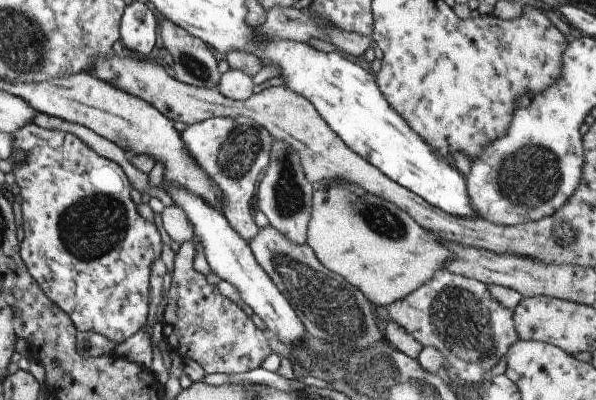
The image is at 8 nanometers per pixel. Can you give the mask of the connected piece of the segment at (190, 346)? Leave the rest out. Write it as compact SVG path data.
M190 240L181 244L175 254L167 305L160 320L164 342L183 359L192 358L198 362L206 373L240 374L260 367L274 352L266 339L267 332L257 328L250 315L225 298L218 286L208 283L206 275L194 269L194 258L198 252L199 245Z

